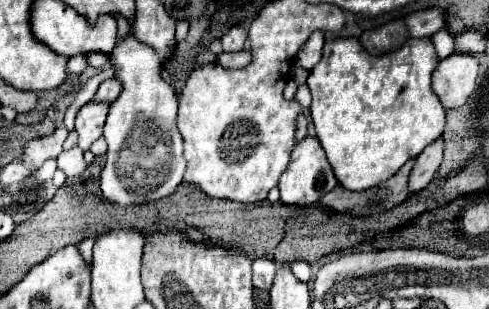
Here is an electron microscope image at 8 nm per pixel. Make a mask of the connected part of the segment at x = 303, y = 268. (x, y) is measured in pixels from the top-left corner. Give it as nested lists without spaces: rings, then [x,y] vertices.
[[[295,261],[295,263],[291,263],[291,271],[293,271],[293,275],[295,275],[299,281],[309,283],[309,279],[311,279],[311,265],[309,265],[309,263],[305,263],[305,261]]]

